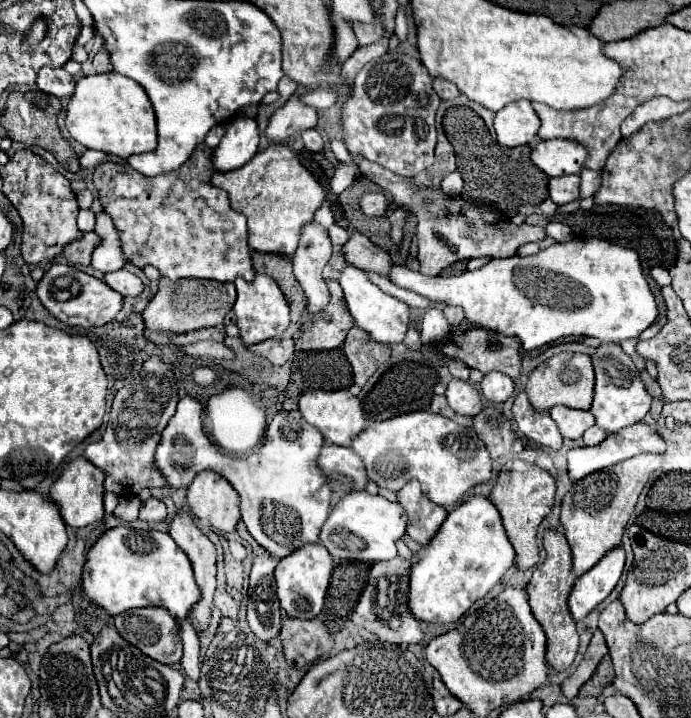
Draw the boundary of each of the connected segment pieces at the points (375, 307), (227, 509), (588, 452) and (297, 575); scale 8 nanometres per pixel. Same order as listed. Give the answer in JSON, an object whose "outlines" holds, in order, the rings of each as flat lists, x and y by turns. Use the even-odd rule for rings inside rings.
{"outlines":[[[346,265,346,269,342,271,342,277,340,277,340,285,344,289,344,297,346,297,350,315,354,317,356,327,366,329,366,333,376,343,384,343,384,345,394,347,394,345,404,341,404,335,408,331,408,323,410,323,410,309,406,303,382,293,376,285,372,285,368,281,366,273,354,265]],[[202,471,188,487,188,503,196,517,208,519,212,529,220,533,236,531,240,521,240,497,214,471]],[[640,421,638,425,632,425,632,427,626,427,626,429,620,429,618,433,612,433,608,435,600,445,596,447,574,447,568,451,568,473,574,481,586,477,588,473,594,473,598,469,608,469,624,459,630,459,634,455,640,455,640,453,664,453,666,451,666,443,662,439,662,435,658,433,658,427,656,425,648,425,644,421]],[[320,543,304,545,290,557,282,559,274,573,276,585,278,585,276,595,280,599,282,611,286,611,290,617,296,617,296,619,318,617,324,607,324,597,326,597,326,589,330,583,330,575,332,575,332,557,326,551,326,547]]]}

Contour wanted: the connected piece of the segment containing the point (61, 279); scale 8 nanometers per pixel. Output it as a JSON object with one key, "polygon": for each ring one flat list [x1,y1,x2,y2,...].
{"polygon":[[60,263,52,265,50,271,44,273,42,281,38,283,36,293,42,301,42,305,56,319,60,319,64,325,82,327,82,329,108,325,110,321,114,321,114,317,120,313,120,309,124,305,124,297,120,293,114,293,114,289,110,289,104,281,100,281,84,271,78,271,76,267,60,265]]}

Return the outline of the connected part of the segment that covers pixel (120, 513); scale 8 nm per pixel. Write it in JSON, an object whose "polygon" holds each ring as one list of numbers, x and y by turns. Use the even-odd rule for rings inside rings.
{"polygon":[[122,497,118,507,114,509,114,517,122,519,122,521,136,521,140,505,142,505,142,501,138,497]]}

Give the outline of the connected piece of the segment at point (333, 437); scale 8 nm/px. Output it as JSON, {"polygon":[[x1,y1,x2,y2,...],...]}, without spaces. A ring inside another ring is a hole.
{"polygon":[[344,389,344,391,308,391,300,397,298,409,300,409,302,417,310,425,314,425,328,443,334,443,334,445,340,445,340,447,350,447,350,441,366,425,362,405,348,389]]}

